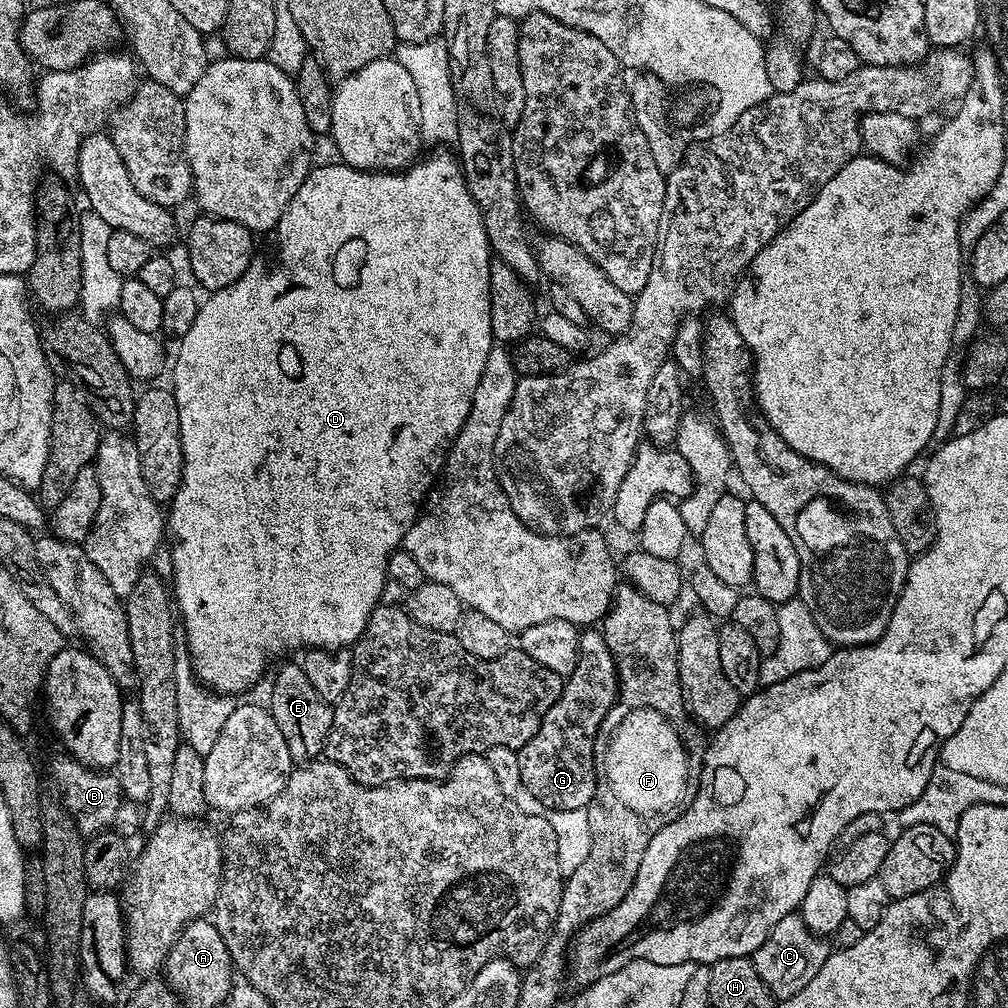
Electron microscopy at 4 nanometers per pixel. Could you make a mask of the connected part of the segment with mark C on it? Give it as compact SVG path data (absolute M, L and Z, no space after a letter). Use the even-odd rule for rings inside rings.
M799 911L786 914L778 926L762 942L757 952L753 952L750 959L754 962L754 970L758 970L758 978L766 982L766 986L772 991L777 1001L790 998L822 970L826 958L830 954L830 944L823 935L817 935L808 928Z

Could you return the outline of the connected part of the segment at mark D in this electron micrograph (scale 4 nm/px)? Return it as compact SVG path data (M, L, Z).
M432 156L429 160L421 159L413 163L407 170L399 172L363 172L351 168L349 164L335 162L313 167L307 178L298 186L294 198L286 206L282 218L278 218L275 228L267 237L268 245L264 252L257 251L252 257L252 264L230 286L220 288L211 293L201 303L198 318L194 318L194 326L179 337L180 349L176 352L176 365L172 368L170 387L178 402L178 422L180 423L180 441L184 455L182 482L178 494L170 502L166 512L166 536L172 539L172 584L176 587L174 604L180 607L180 616L184 619L182 636L186 641L188 655L192 658L192 668L200 683L213 692L221 694L237 694L252 688L260 680L260 675L268 668L268 660L288 652L291 648L311 650L326 648L329 650L348 650L356 643L356 639L366 630L366 622L370 614L380 603L380 595L384 589L384 581L388 579L388 559L403 545L404 535L420 515L429 492L432 491L448 456L450 445L456 441L456 436L462 430L466 414L470 414L470 402L474 398L474 390L478 390L478 378L482 378L482 369L486 366L486 354L494 347L492 327L490 326L490 266L494 259L492 249L488 247L486 226L482 222L482 214L470 194L464 181L464 173L457 161L448 156Z

